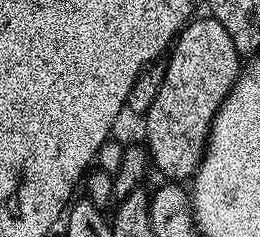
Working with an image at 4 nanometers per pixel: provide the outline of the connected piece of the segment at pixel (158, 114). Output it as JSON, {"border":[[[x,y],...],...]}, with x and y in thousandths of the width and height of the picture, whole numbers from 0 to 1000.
{"border":[[[742,76],[677,152],[638,249],[623,376],[608,376],[592,443],[577,443],[546,494],[569,667],[581,700],[635,738],[635,759],[723,764],[754,734],[815,502],[908,354],[927,295],[923,215],[900,173],[885,173],[885,139],[869,139],[831,80]]]}

